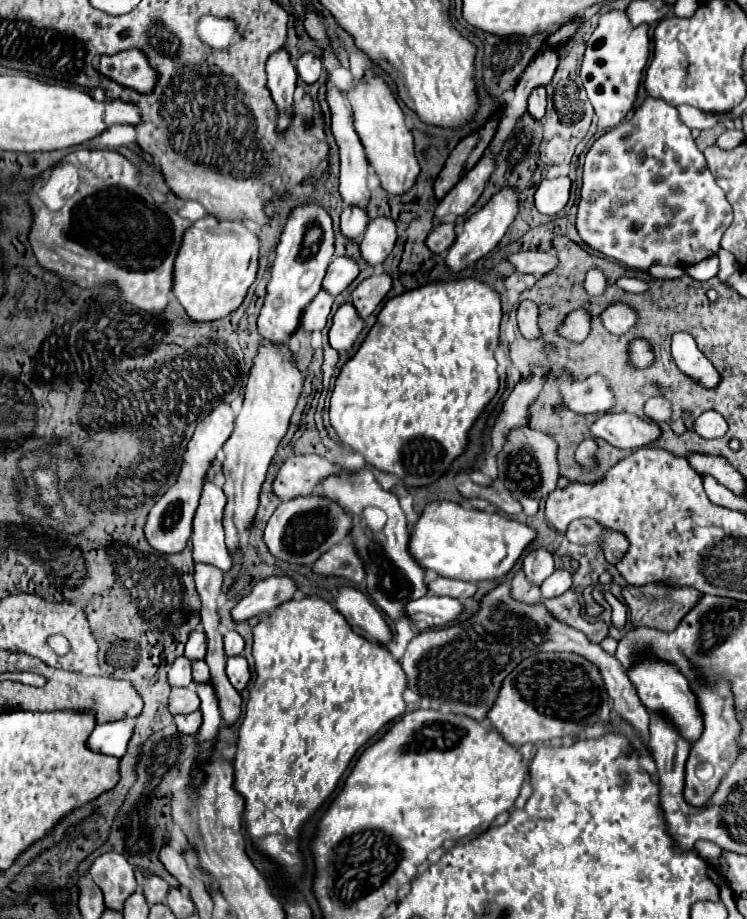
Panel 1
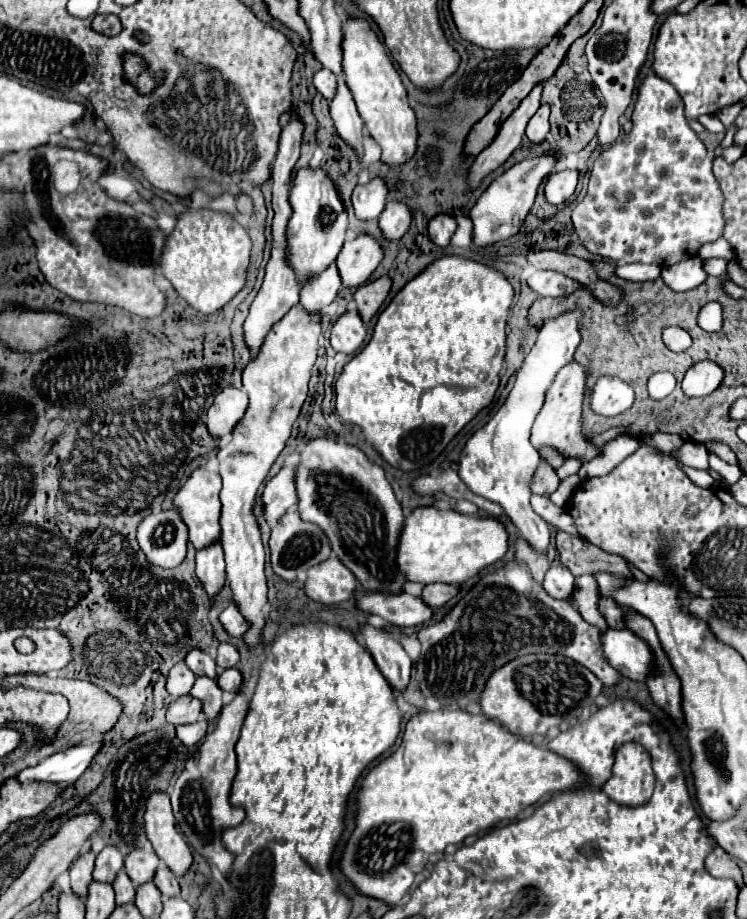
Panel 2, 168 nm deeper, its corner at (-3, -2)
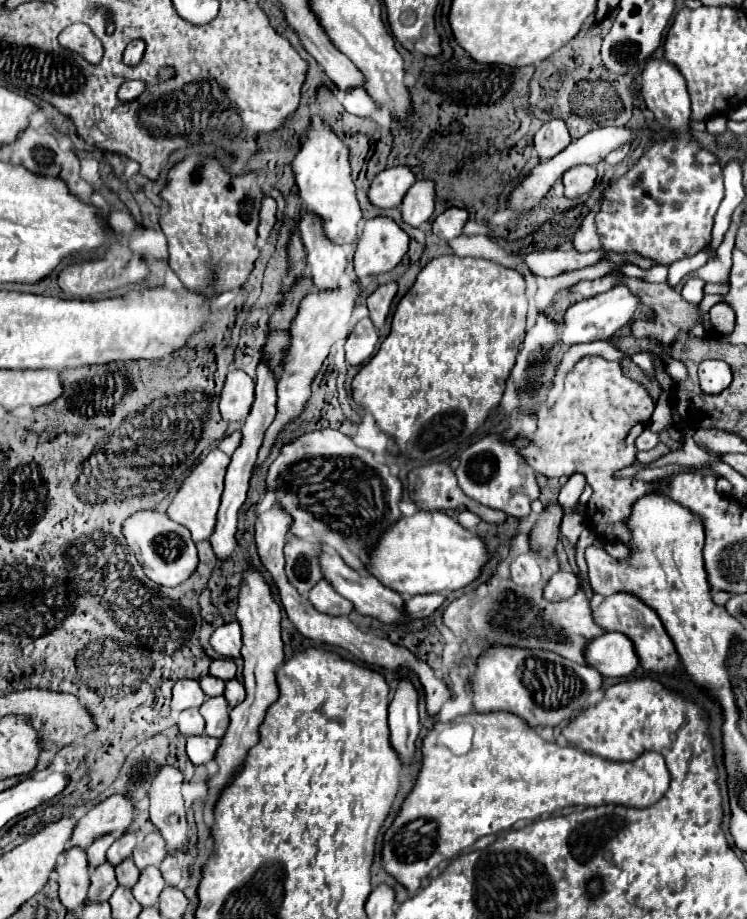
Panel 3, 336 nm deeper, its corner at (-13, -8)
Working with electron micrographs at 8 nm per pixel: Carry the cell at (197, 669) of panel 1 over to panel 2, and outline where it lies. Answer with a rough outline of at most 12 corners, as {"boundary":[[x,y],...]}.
{"boundary":[[197,678],[189,694],[201,700],[207,720],[223,708],[223,692],[215,680]]}

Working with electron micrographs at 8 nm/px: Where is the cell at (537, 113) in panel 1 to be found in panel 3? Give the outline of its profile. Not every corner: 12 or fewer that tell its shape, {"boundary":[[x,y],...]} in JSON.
{"boundary":[[545,122],[535,134],[535,150],[549,160],[571,142],[565,122]]}

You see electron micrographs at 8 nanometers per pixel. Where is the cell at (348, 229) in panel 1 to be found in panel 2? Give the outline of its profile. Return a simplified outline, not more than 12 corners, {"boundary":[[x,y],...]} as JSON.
{"boundary":[[387,182],[357,184],[353,208],[361,220],[379,218],[387,202]]}

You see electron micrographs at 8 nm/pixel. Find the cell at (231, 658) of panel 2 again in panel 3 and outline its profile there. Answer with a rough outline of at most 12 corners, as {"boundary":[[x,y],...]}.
{"boundary":[[231,658],[213,660],[209,674],[235,678],[237,664]]}

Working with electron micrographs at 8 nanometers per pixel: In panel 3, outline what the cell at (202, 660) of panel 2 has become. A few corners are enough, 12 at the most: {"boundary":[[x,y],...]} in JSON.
{"boundary":[[211,674],[199,678],[207,696],[221,696],[225,682]]}

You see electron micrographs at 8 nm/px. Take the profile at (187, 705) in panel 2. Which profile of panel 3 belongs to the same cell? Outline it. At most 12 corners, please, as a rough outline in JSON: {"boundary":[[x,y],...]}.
{"boundary":[[197,708],[183,710],[177,726],[183,736],[199,736],[205,720]]}

